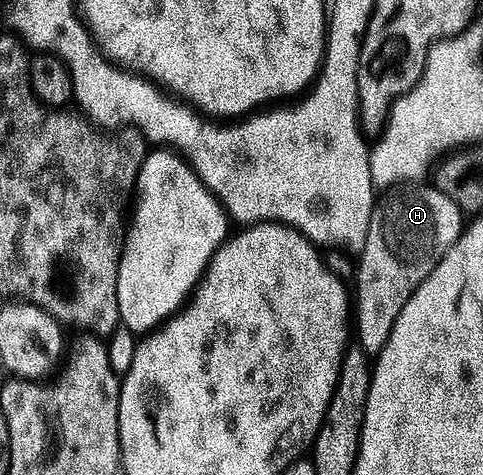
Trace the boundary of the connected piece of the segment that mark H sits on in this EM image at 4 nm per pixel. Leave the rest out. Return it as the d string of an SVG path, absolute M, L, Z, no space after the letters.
M398 186L381 196L358 259L356 339L367 356L381 353L409 299L459 241L465 226L463 211L433 186Z

